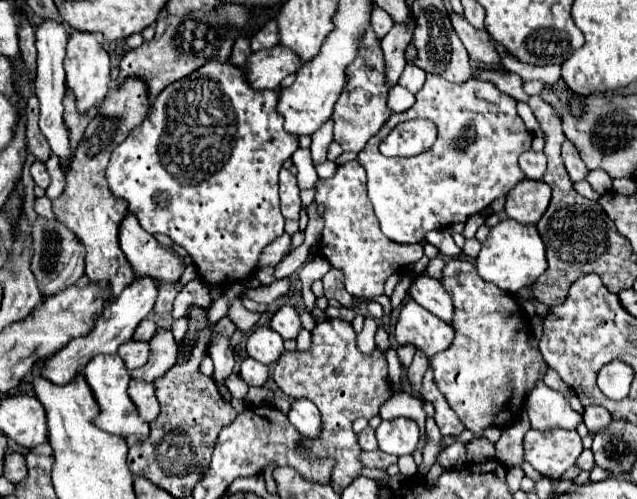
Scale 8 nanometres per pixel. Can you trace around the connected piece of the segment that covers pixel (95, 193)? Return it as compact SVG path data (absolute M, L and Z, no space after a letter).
M128 77L120 83L120 87L116 87L116 91L110 91L74 151L74 159L66 173L64 193L52 201L56 219L68 225L68 229L72 229L86 245L86 277L90 281L108 281L112 297L118 297L122 289L136 279L136 275L118 245L118 227L128 211L128 203L112 195L106 181L106 165L114 147L120 145L126 135L148 117L150 109L152 101L148 89L138 77Z

